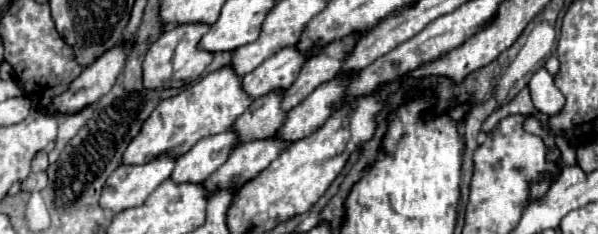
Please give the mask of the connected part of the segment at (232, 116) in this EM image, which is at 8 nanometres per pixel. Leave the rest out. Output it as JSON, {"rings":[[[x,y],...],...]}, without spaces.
{"rings":[[[229,64],[219,68],[217,72],[207,74],[197,84],[187,86],[177,96],[163,100],[153,110],[151,118],[147,118],[137,138],[131,140],[131,146],[127,146],[123,154],[123,164],[143,164],[165,152],[173,152],[173,156],[179,158],[181,154],[191,150],[201,138],[229,130],[233,122],[253,104],[253,98],[243,92],[241,80],[243,78]]]}

